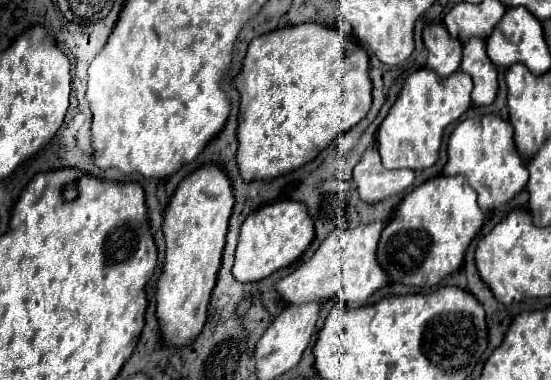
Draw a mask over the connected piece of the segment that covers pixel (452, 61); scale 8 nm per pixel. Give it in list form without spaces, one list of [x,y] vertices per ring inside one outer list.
[[[433,23],[423,29],[423,43],[427,47],[427,69],[447,77],[461,65],[463,45],[449,37],[445,25]]]

